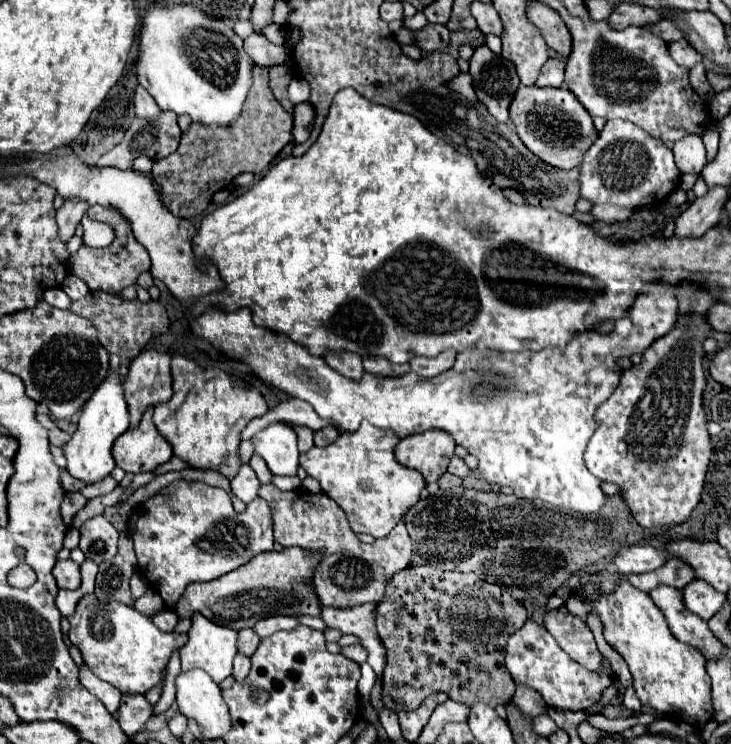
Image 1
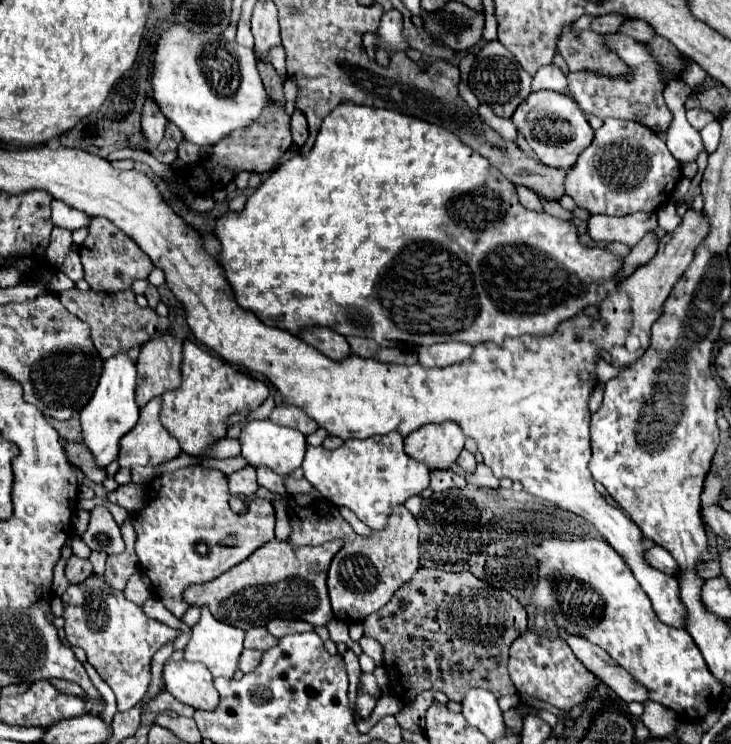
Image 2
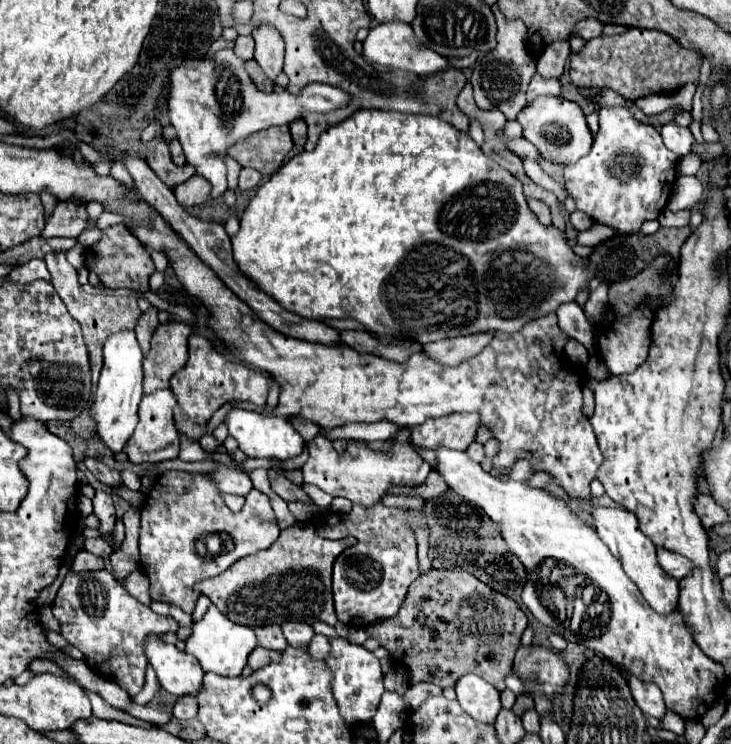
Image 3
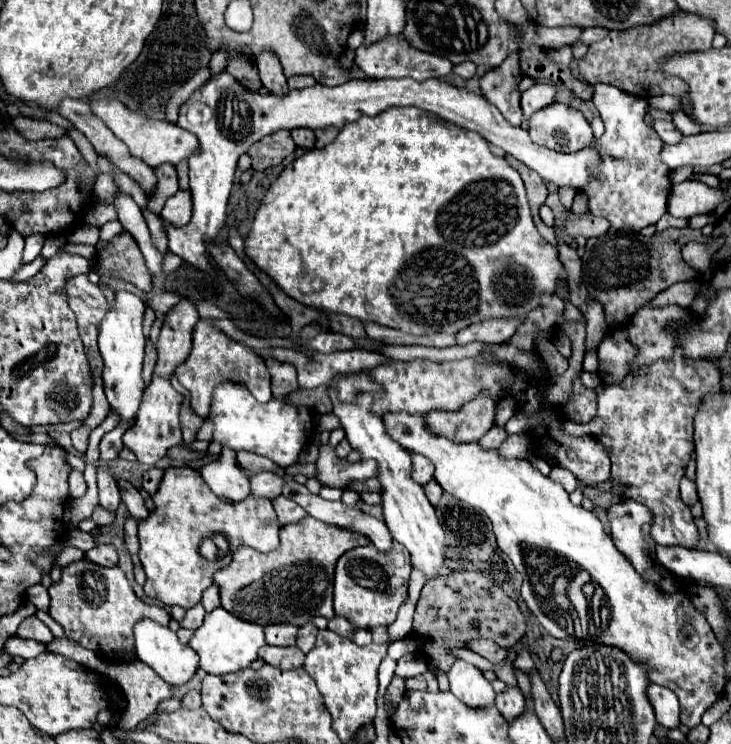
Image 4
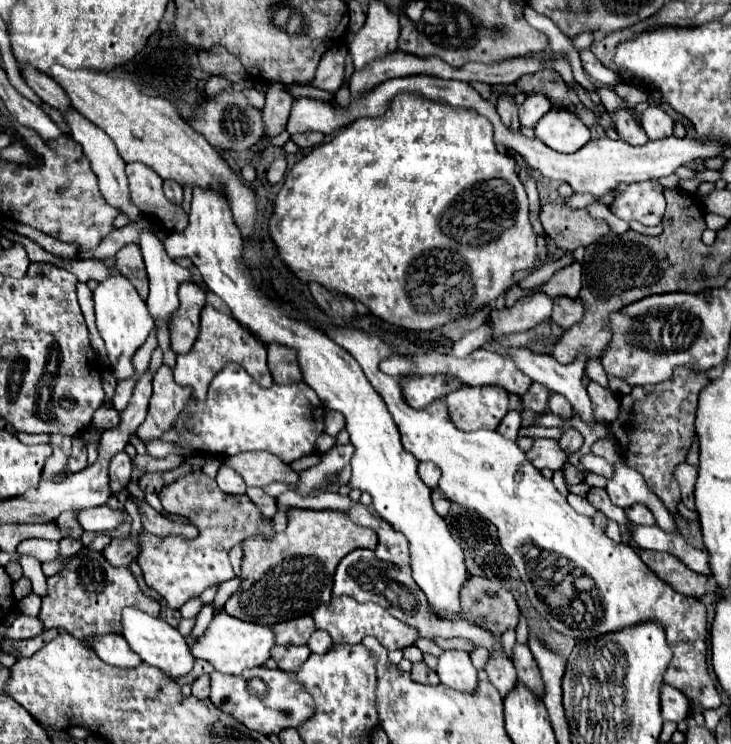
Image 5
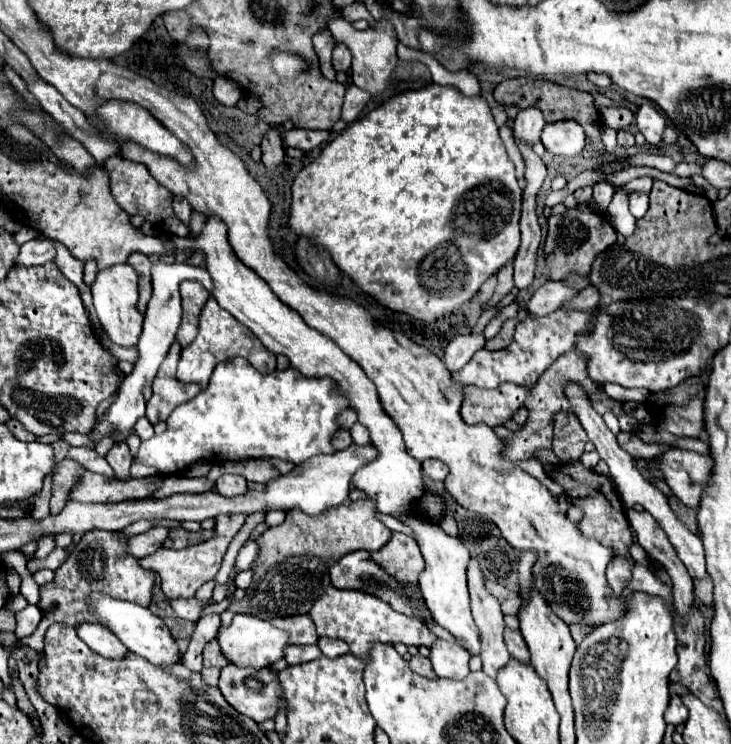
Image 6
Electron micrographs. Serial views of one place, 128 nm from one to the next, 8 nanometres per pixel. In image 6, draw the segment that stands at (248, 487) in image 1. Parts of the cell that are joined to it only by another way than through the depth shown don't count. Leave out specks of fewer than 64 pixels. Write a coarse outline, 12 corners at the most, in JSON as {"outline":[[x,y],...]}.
{"outline":[[222,474],[216,488],[222,496],[240,496],[248,490],[246,478]]}

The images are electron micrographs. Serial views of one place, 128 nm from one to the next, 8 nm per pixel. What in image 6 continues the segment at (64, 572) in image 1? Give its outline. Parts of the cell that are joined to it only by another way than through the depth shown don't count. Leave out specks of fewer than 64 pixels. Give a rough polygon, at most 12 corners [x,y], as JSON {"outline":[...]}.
{"outline":[[154,526],[148,532],[128,540],[126,552],[144,558],[156,552],[168,538],[166,526]]}

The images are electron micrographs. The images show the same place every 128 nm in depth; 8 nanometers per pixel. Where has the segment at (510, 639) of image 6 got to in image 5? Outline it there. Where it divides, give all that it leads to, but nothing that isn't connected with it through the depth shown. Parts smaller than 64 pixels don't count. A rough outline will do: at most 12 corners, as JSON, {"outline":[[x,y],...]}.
{"outline":[[526,644],[514,646],[520,684],[544,698],[544,680]]}

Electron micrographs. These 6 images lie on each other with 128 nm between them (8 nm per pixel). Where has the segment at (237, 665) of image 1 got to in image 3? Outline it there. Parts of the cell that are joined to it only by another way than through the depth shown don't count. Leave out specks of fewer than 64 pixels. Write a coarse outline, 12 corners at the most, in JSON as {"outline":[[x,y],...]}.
{"outline":[[266,648],[252,650],[248,666],[252,670],[280,660],[280,652]]}

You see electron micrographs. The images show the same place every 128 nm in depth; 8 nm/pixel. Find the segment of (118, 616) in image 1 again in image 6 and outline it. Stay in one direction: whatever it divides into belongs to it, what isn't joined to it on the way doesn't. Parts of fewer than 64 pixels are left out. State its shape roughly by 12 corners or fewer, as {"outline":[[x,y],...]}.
{"outline":[[92,530],[52,582],[24,644],[42,652],[52,624],[98,622],[88,596],[150,606],[154,574],[116,532]]}

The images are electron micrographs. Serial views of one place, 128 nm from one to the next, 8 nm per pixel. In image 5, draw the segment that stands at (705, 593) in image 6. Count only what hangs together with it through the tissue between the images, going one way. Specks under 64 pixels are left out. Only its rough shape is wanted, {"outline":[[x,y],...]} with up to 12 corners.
{"outline":[[638,552],[676,592],[702,598],[706,576],[692,574],[664,552]]}

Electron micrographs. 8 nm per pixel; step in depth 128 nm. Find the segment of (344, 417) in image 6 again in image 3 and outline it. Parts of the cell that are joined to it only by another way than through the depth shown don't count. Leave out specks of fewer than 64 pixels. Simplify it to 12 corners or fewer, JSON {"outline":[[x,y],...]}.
{"outline":[[408,428],[390,450],[322,434],[307,443],[304,482],[372,508],[390,486],[420,486],[430,464]]}

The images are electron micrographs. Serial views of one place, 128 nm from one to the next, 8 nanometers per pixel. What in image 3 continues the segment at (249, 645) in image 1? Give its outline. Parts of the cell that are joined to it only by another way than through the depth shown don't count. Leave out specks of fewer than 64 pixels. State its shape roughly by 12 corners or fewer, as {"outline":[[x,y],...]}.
{"outline":[[260,626],[258,646],[282,652],[286,648],[280,626]]}

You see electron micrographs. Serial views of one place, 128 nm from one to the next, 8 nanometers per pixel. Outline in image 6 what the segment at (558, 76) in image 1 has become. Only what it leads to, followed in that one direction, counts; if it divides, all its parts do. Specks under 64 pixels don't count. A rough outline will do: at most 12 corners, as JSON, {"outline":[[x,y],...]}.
{"outline":[[540,108],[520,110],[514,120],[516,138],[534,144],[544,122]]}

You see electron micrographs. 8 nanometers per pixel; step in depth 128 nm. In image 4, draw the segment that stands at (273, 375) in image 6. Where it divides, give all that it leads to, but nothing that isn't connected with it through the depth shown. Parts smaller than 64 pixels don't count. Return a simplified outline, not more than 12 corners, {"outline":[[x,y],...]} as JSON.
{"outline":[[214,390],[214,440],[292,466],[308,442],[300,410]]}

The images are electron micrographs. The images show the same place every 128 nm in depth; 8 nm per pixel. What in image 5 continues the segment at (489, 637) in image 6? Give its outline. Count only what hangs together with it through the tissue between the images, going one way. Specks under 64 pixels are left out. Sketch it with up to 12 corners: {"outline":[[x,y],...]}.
{"outline":[[504,652],[486,664],[490,682],[506,698],[518,678]]}

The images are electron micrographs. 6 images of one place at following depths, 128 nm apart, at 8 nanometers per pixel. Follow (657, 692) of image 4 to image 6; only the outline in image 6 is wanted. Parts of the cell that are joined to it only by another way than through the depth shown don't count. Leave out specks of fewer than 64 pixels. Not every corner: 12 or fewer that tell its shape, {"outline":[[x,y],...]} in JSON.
{"outline":[[678,694],[670,696],[664,720],[668,724],[684,724],[686,706]]}

